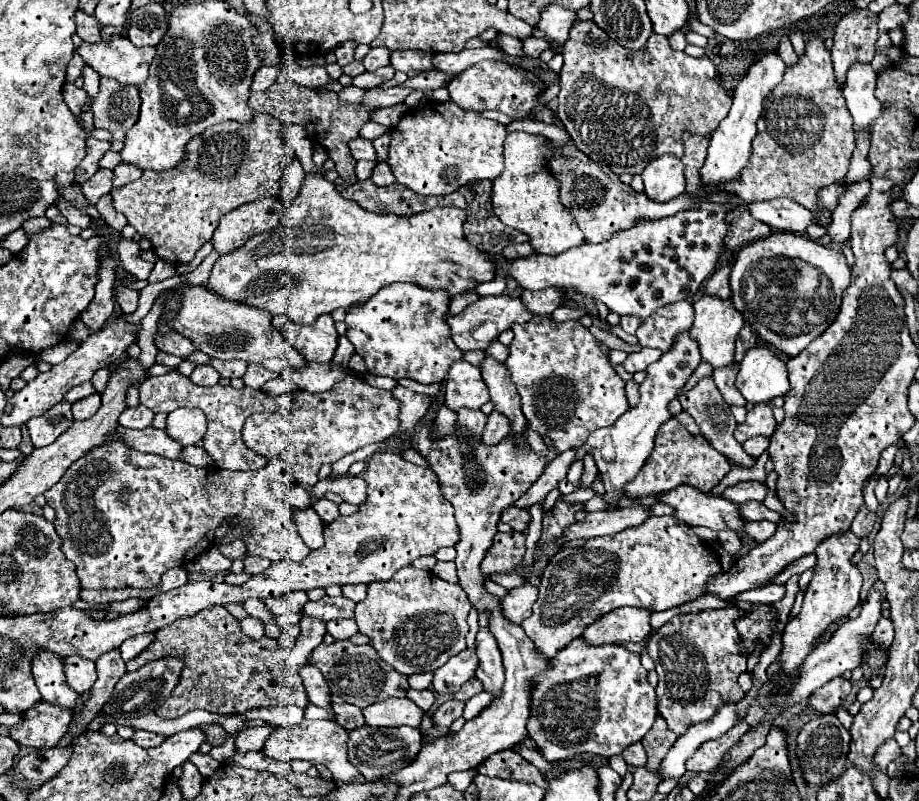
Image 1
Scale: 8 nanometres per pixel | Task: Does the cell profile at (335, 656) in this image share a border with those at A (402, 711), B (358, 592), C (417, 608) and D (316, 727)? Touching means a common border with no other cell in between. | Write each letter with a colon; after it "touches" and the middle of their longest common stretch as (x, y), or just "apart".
A: touches (383, 699)
B: apart
C: touches (386, 662)
D: apart

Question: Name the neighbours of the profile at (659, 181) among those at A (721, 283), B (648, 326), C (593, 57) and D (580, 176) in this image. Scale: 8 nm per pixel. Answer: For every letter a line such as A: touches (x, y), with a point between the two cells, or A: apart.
A: apart
B: apart
C: touches (658, 157)
D: touches (663, 201)

